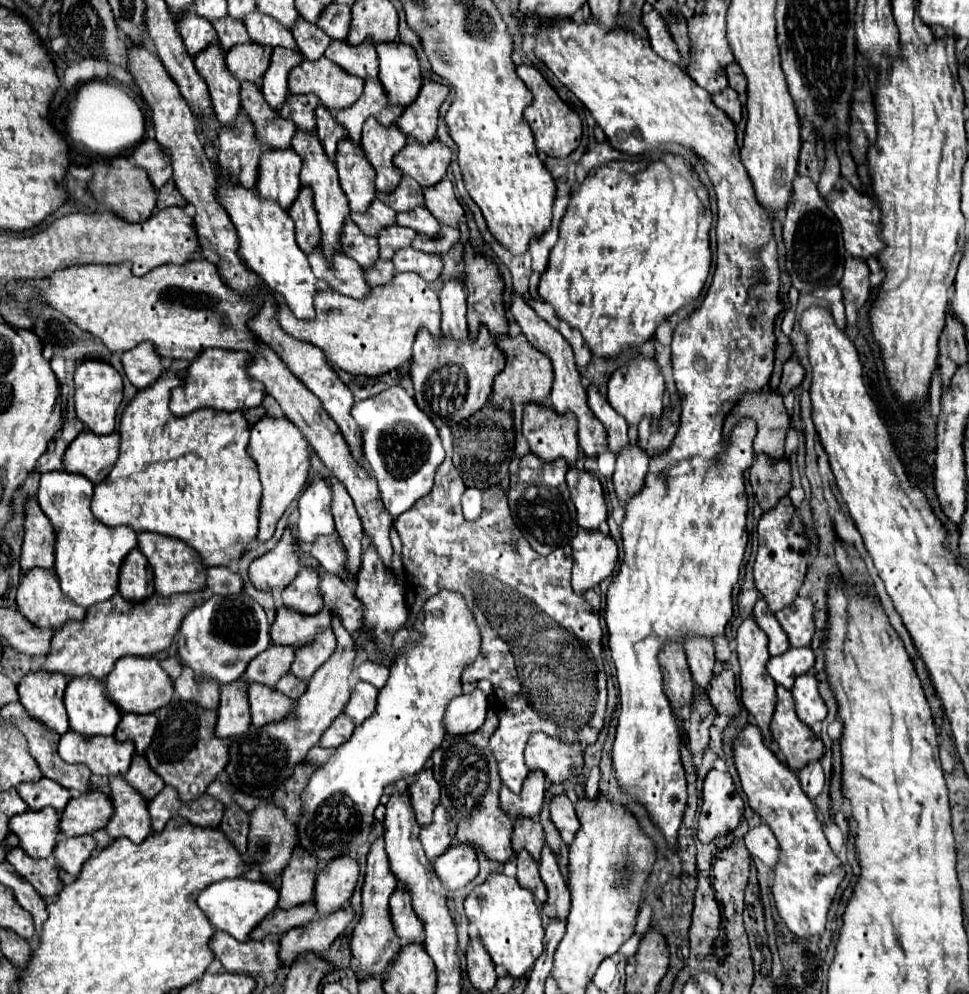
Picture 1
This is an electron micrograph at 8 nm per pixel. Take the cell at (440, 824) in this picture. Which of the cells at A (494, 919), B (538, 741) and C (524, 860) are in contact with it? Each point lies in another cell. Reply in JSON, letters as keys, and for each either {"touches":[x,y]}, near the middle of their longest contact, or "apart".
{"A":"apart","B":"apart","C":"apart"}

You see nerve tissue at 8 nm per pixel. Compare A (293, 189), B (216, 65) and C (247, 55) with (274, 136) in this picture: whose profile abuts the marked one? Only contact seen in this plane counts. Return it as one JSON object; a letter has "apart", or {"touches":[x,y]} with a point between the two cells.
{"A":{"touches":[276,149]},"B":{"touches":[239,95]},"C":{"touches":[250,82]}}

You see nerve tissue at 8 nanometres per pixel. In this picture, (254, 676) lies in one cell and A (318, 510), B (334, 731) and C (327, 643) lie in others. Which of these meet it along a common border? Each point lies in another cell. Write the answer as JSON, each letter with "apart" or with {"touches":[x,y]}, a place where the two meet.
{"A":"apart","B":"apart","C":{"touches":[292,661]}}

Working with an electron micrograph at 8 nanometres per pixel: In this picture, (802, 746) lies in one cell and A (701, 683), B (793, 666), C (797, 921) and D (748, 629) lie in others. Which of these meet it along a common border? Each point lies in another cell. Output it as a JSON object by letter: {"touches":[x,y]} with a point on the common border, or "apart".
{"A":"apart","B":{"touches":[783,686]},"C":{"touches":[791,768]},"D":{"touches":[773,711]}}

